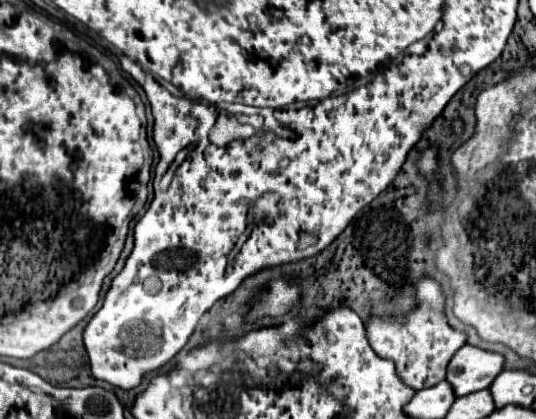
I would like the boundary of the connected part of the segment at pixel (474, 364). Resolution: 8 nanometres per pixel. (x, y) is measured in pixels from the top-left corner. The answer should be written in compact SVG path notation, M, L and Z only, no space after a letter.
M466 344L450 360L446 380L454 386L458 396L466 396L476 390L490 388L494 378L504 370L504 362L504 356L498 352Z

